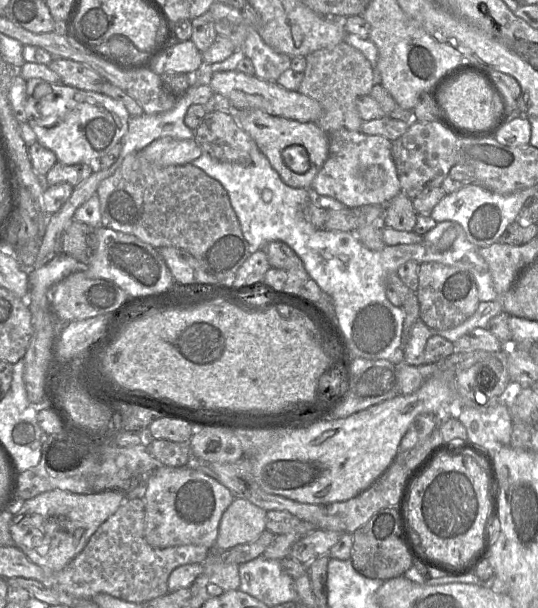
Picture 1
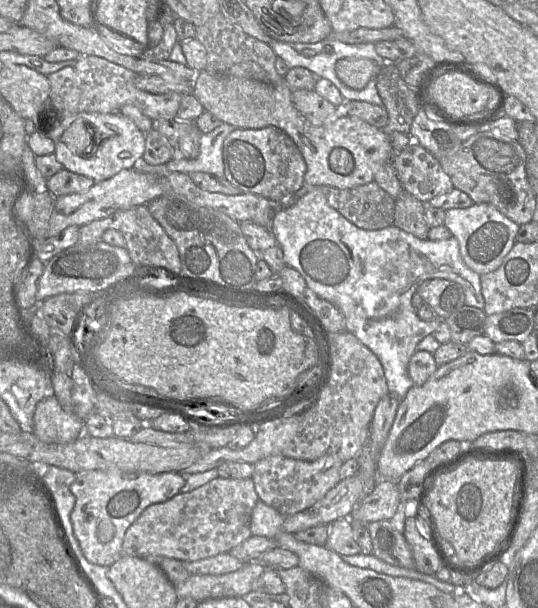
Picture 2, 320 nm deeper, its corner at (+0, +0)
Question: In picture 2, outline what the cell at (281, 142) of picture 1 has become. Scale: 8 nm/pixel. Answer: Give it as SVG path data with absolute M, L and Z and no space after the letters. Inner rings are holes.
M203 70L198 72L193 80L192 93L206 111L211 112L224 123L247 129L274 126L286 132L293 139L306 162L305 187L325 185L349 189L367 184L374 181L374 175L382 165L393 160L394 151L390 135L357 117L346 115L346 102L336 107L341 117L333 122L314 125L296 108L292 99L292 89L285 81L273 85L259 80L212 74Z

